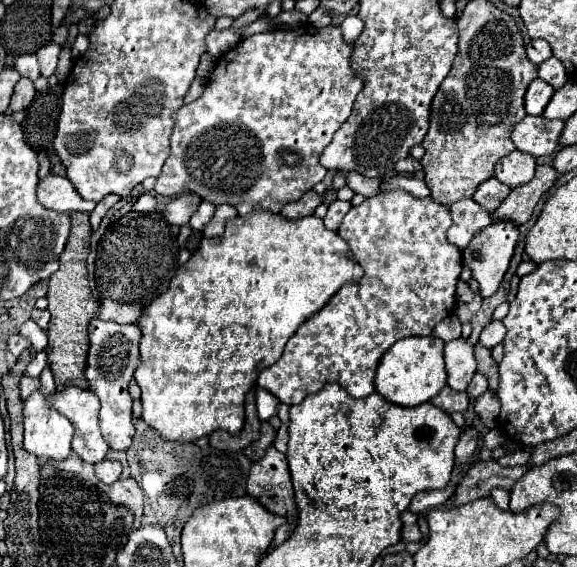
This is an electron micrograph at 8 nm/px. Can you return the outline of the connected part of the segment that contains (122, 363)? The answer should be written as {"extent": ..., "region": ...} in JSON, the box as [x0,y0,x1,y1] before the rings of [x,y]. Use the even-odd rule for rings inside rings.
{"extent":[86,317,140,451],"region":[[[98,317],[90,325],[90,351],[88,351],[86,379],[90,383],[90,391],[96,393],[102,403],[100,427],[104,439],[116,451],[126,451],[134,435],[132,397],[128,393],[128,381],[134,377],[138,365],[138,357],[140,357],[138,343],[140,343],[138,325],[120,325],[116,321],[102,321]]]}

